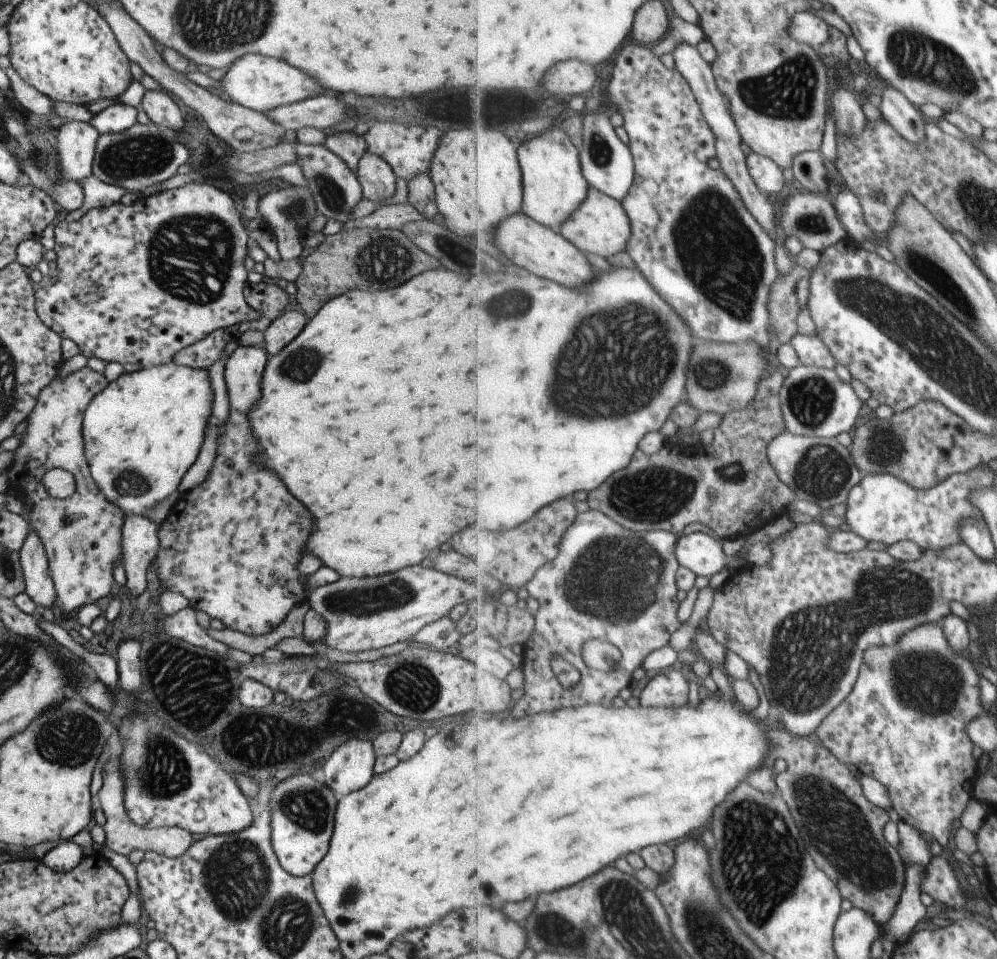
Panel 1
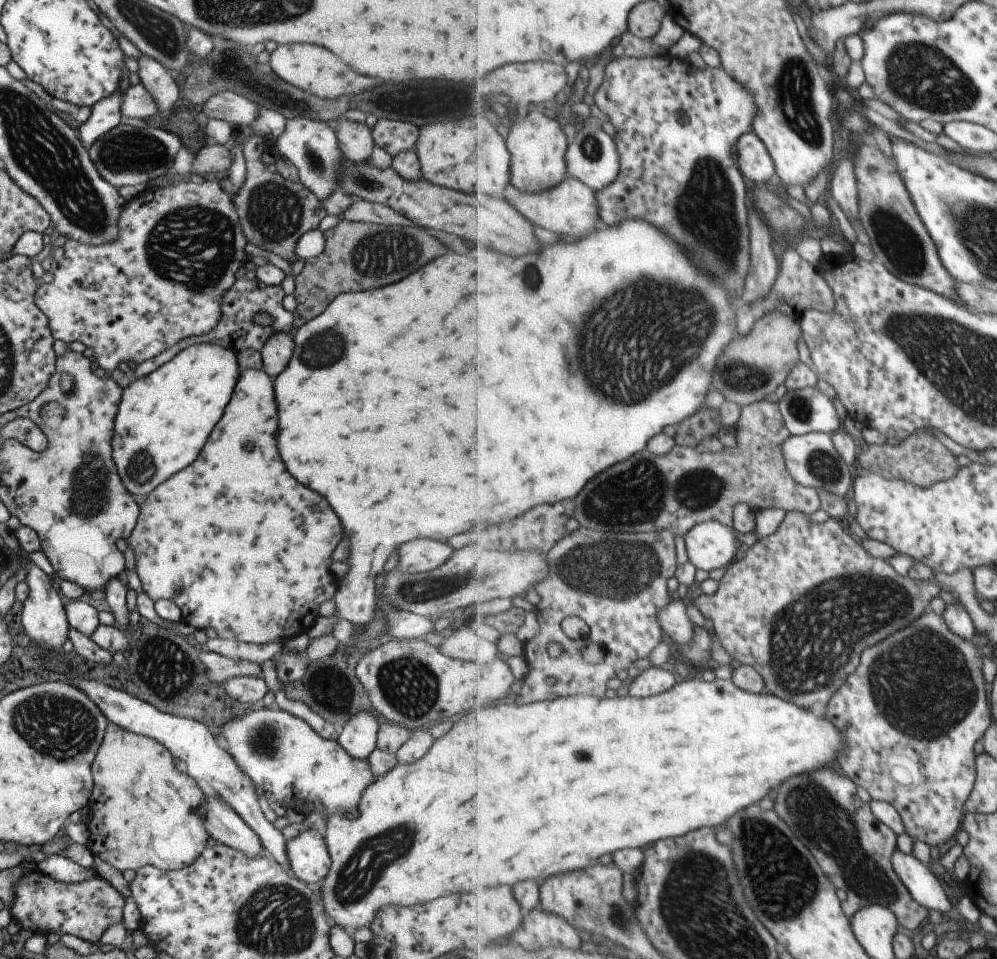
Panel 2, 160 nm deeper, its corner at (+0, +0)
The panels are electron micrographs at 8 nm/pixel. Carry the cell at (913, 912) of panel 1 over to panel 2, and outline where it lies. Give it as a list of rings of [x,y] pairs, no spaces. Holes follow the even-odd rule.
[[[897,849],[891,856],[891,866],[917,902],[941,912],[947,912],[952,907],[954,901],[947,896],[943,878],[933,874],[932,866],[923,864],[913,854],[903,854]]]

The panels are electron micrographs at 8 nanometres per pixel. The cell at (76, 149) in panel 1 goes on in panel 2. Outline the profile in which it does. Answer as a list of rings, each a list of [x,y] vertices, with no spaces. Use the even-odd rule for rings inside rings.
[[[116,88],[111,94],[100,98],[90,106],[89,118],[78,125],[76,131],[85,147],[119,124],[122,115],[120,113],[122,98],[122,93]]]

